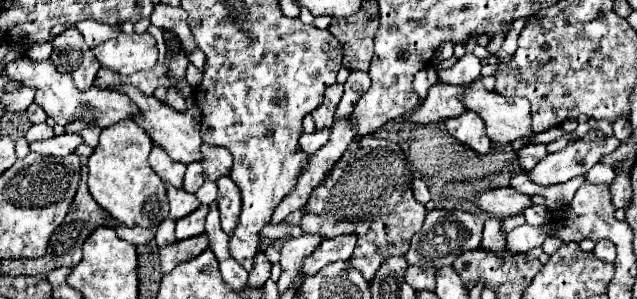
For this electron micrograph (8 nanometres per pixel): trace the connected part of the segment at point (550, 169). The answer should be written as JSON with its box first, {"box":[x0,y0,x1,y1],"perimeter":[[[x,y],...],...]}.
{"box":[530,136,620,186],"perimeter":[[[616,136],[608,138],[604,144],[600,142],[588,142],[588,140],[576,140],[570,142],[564,150],[548,154],[544,160],[540,160],[530,172],[530,180],[538,186],[552,186],[568,182],[574,176],[580,176],[588,172],[604,154],[612,154],[620,146],[620,140]]]}

